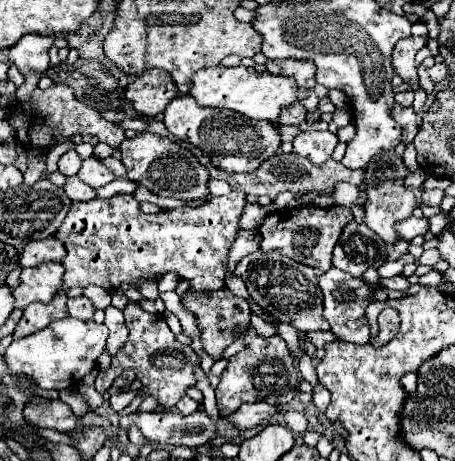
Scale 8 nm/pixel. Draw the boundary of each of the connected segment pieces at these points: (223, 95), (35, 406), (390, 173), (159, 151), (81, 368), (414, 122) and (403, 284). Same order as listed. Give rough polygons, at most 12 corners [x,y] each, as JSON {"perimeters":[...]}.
{"perimeters":[[[202,68],[188,92],[276,126],[298,98],[292,78],[256,68]],[[34,398],[24,420],[38,428],[72,432],[82,426],[60,400]],[[394,152],[364,170],[364,222],[386,244],[394,224],[410,218],[416,196]],[[140,132],[118,150],[128,178],[158,196],[210,194],[208,170],[168,138]],[[76,318],[14,340],[10,376],[64,390],[94,370],[108,328]],[[394,104],[392,118],[404,130],[402,142],[410,144],[418,132],[412,108]],[[404,276],[380,278],[384,290],[408,290],[410,282]]]}

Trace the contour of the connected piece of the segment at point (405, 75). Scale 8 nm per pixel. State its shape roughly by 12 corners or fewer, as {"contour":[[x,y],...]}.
{"contour":[[426,36],[404,38],[392,52],[396,74],[418,86],[414,56],[428,42]]}

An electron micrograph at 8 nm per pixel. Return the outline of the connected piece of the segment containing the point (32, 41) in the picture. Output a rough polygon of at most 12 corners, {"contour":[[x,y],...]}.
{"contour":[[26,34],[10,48],[10,62],[26,76],[16,90],[28,102],[44,70],[54,36]]}

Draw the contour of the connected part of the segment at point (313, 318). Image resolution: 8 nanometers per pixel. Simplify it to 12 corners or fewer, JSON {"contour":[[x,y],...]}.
{"contour":[[254,252],[234,274],[300,332],[330,330],[314,268]]}

